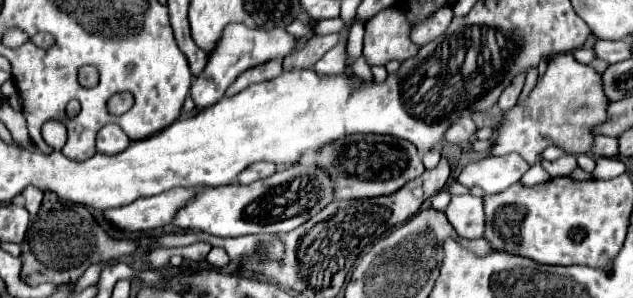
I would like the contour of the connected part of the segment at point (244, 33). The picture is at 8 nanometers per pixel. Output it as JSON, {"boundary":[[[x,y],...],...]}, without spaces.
{"boundary":[[[241,23],[225,25],[221,39],[217,41],[215,49],[209,53],[205,71],[201,71],[197,77],[193,77],[191,97],[195,99],[197,109],[203,109],[203,107],[217,103],[225,95],[225,89],[249,67],[255,67],[255,65],[265,63],[269,59],[287,57],[293,49],[293,43],[295,43],[295,37],[285,33],[285,29],[281,29],[281,27],[265,31],[265,29],[251,29],[251,27],[241,25]]]}

